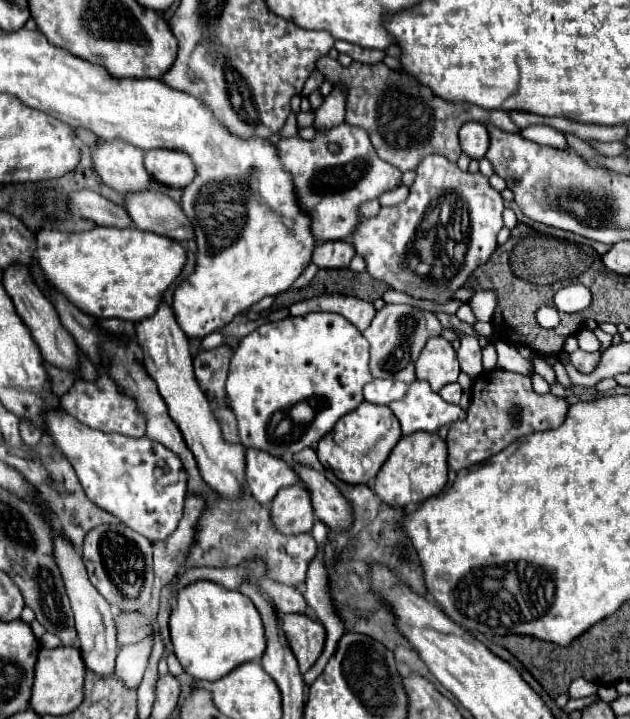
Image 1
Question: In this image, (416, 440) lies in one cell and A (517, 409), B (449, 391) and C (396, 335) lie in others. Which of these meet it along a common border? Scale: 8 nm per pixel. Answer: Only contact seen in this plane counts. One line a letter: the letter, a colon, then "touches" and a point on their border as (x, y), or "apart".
A: touches (447, 454)
B: apart
C: apart

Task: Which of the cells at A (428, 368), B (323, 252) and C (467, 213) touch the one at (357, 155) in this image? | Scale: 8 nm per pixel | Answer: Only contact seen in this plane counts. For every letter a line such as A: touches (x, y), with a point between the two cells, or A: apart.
A: apart
B: touches (332, 240)
C: touches (354, 228)

